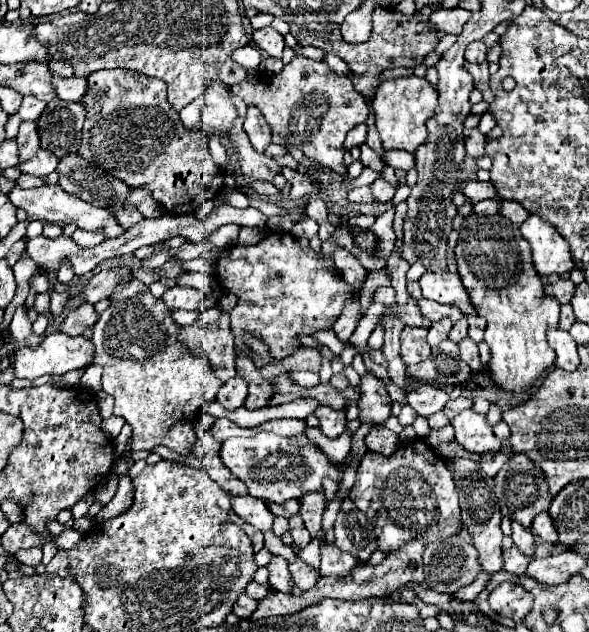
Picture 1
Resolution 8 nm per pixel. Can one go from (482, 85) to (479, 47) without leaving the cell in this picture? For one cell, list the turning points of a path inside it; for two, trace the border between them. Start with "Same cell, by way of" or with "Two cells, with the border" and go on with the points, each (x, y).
Two cells, with the border (465, 62), (469, 62), (473, 65), (483, 64), (484, 62), (487, 62)

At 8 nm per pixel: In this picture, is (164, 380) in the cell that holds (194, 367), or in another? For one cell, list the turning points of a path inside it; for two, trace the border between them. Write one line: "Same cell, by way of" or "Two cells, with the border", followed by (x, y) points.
Same cell, by way of (178, 376)

